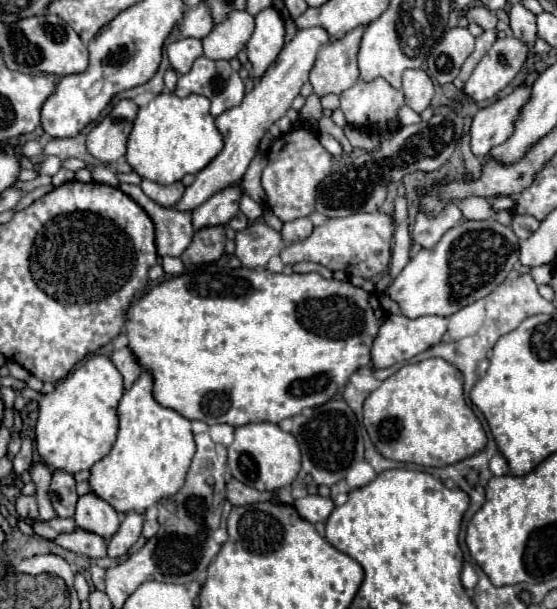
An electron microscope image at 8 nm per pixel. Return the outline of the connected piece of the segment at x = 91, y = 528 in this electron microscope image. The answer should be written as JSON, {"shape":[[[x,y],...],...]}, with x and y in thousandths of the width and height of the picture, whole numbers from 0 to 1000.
{"shape":[[[158,810],[140,819],[136,829],[136,862],[158,875],[172,875],[197,888],[197,882],[212,872],[215,865],[215,846],[190,829],[190,823],[176,823],[169,810]]]}

